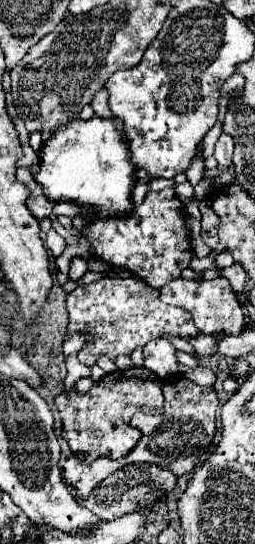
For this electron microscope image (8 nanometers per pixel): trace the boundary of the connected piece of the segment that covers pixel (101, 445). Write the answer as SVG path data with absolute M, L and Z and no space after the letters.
M139 368L139 374L117 370L95 382L87 394L79 394L75 388L63 392L61 396L55 398L55 404L63 420L63 438L67 440L73 454L77 456L81 454L85 462L93 462L101 456L119 460L125 458L141 438L141 430L127 426L121 420L121 413L127 406L161 408L163 406L161 380L147 368Z

